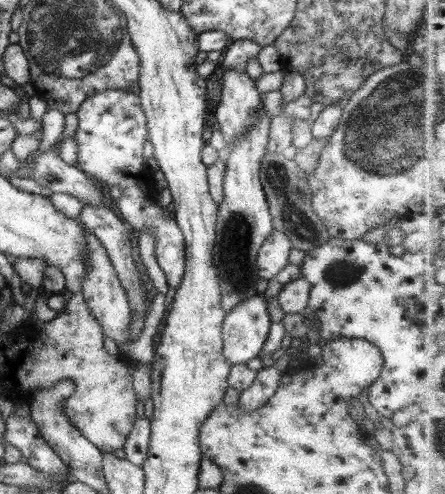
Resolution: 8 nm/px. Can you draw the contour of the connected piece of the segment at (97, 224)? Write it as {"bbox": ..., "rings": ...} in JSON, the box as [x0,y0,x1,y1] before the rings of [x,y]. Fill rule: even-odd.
{"bbox":[76,205,149,320],"rings":[[[105,205],[83,206],[81,213],[76,219],[103,244],[106,254],[109,256],[110,261],[112,261],[112,267],[114,267],[114,271],[118,274],[118,281],[120,281],[120,285],[122,285],[126,292],[128,303],[130,303],[129,308],[145,320],[146,311],[149,308],[148,298],[146,297],[147,290],[142,286],[142,278],[136,267],[136,260],[132,258],[132,242],[130,241],[130,231],[128,231],[128,228]]]}

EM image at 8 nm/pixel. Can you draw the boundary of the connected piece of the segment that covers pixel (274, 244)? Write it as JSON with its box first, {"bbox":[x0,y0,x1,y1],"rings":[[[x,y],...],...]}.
{"bbox":[256,230,292,281],"rings":[[[277,230],[272,231],[268,235],[268,238],[264,239],[264,242],[260,245],[257,252],[256,265],[258,265],[258,269],[260,269],[260,272],[258,272],[258,277],[268,281],[275,278],[281,270],[289,264],[288,255],[291,249],[292,245],[285,234],[282,234]]]}

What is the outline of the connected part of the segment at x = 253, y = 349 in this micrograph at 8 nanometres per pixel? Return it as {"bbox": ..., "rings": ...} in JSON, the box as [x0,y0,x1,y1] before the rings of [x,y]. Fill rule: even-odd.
{"bbox":[222,295,271,365],"rings":[[[263,295],[252,296],[225,315],[222,326],[223,354],[231,365],[260,355],[268,337],[271,317]]]}

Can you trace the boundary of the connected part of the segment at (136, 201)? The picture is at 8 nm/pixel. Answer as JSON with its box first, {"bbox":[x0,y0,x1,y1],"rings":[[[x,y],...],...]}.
{"bbox":[73,90,186,290],"rings":[[[103,90],[85,98],[75,114],[78,117],[78,128],[73,138],[78,144],[77,167],[101,188],[121,188],[123,196],[117,206],[122,218],[136,232],[151,228],[156,239],[155,257],[158,265],[165,273],[168,286],[178,290],[186,266],[185,240],[177,222],[156,202],[157,188],[153,172],[145,165],[142,155],[149,134],[141,98],[131,90]]]}

